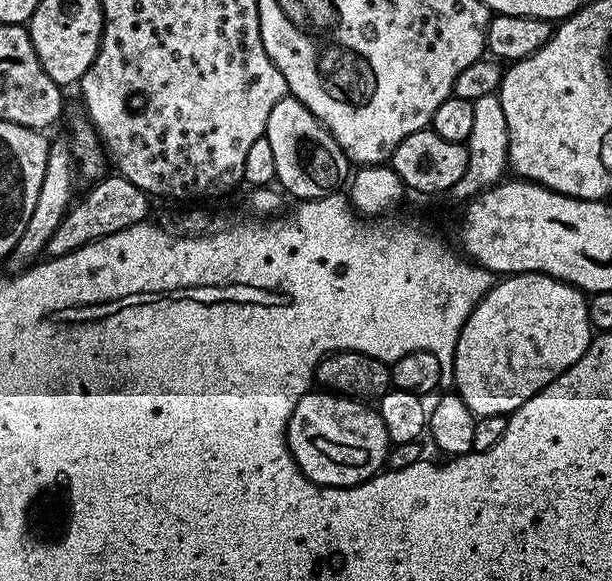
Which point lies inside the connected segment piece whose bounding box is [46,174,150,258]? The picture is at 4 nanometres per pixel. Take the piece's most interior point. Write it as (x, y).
(114, 204)

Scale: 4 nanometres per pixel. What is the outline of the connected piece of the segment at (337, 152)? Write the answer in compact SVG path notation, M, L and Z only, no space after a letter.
M283 96L274 105L274 110L270 110L264 135L268 137L274 153L274 170L279 187L285 193L288 191L290 195L296 196L297 201L329 197L339 189L336 187L344 179L344 183L349 179L348 155L342 150L342 146L338 146L334 134L330 134L326 125L314 118L314 114L310 114L310 110L306 110L306 106L298 102L295 96Z

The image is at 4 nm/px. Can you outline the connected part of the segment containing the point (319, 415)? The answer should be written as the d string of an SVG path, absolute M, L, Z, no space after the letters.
M310 390L288 420L288 449L308 480L323 488L353 488L385 467L390 441L375 407L327 390Z

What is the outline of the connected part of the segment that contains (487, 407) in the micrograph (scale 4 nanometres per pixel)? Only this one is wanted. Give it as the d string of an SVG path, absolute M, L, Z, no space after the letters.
M521 272L509 275L501 280L504 280L501 284L500 281L493 283L489 292L480 299L478 306L466 318L466 322L458 334L456 349L452 352L450 375L456 379L455 395L460 396L462 402L466 402L466 406L472 411L473 416L477 418L504 415L504 417L507 417L509 414L517 412L528 400L536 399L536 396L547 384L568 373L570 366L574 366L574 362L578 362L578 358L582 358L582 354L586 354L586 350L594 342L594 329L588 317L588 301L585 293L581 292L579 288L576 288L573 284L566 283L564 280L556 280L552 276L544 276L540 272Z

